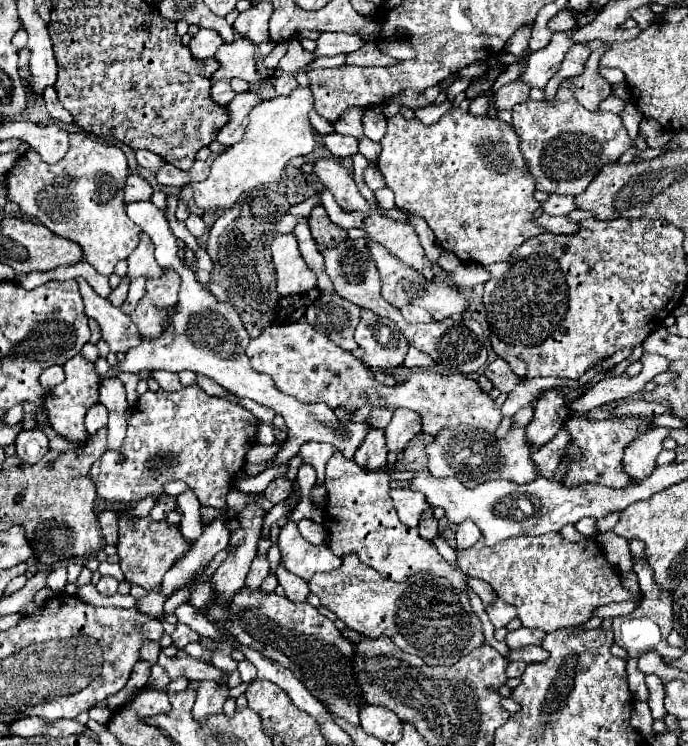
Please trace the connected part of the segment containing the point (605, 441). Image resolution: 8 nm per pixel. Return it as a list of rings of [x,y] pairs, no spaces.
[[[569,415],[565,421],[565,431],[569,433],[569,441],[573,441],[573,445],[581,449],[581,457],[569,457],[569,473],[565,473],[563,485],[577,487],[583,483],[595,483],[611,489],[623,489],[625,485],[635,485],[637,481],[633,481],[633,477],[629,477],[621,469],[623,449],[647,427],[651,427],[649,417],[625,417],[619,423],[611,423],[611,421],[589,421],[585,417]]]

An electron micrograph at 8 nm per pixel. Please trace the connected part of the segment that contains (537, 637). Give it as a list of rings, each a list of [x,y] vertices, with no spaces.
[[[521,627],[517,631],[511,631],[505,637],[505,643],[509,645],[509,649],[521,649],[521,647],[527,647],[527,645],[541,645],[543,637],[545,637],[545,631],[541,631],[541,629]]]

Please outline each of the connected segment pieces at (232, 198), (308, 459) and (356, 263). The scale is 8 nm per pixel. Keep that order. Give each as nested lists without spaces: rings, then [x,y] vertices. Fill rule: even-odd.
[[[297,87],[287,97],[275,97],[259,103],[249,113],[249,125],[239,143],[225,149],[211,163],[211,173],[201,183],[191,183],[193,201],[199,209],[231,209],[237,199],[259,185],[277,183],[289,159],[309,155],[313,151],[313,127],[307,113],[313,109],[313,95],[309,87]]]
[[[307,443],[307,445],[301,445],[297,457],[301,457],[303,463],[311,465],[317,473],[317,487],[323,485],[325,481],[325,465],[327,465],[327,459],[335,453],[337,449],[333,445],[325,445],[325,443]]]
[[[347,239],[339,245],[333,245],[329,249],[323,249],[323,257],[325,257],[325,271],[327,275],[331,277],[333,285],[335,285],[335,291],[337,295],[341,295],[343,299],[355,303],[355,305],[361,305],[361,307],[367,307],[371,311],[375,311],[377,315],[383,315],[383,317],[389,317],[391,321],[403,325],[403,317],[401,317],[401,311],[391,307],[381,295],[379,295],[379,273],[377,273],[377,267],[373,265],[371,257],[369,257],[369,251],[365,247],[365,239]]]

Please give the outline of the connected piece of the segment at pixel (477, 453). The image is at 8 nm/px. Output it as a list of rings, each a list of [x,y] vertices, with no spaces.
[[[459,427],[453,431],[443,431],[435,437],[435,443],[427,445],[427,457],[429,457],[429,471],[433,477],[445,479],[445,477],[457,477],[467,479],[467,487],[473,489],[483,479],[507,479],[517,485],[529,483],[537,477],[535,463],[531,461],[531,447],[525,441],[525,429],[509,429],[509,433],[503,439],[495,439],[489,433],[483,433],[483,429],[471,429],[471,427]]]

